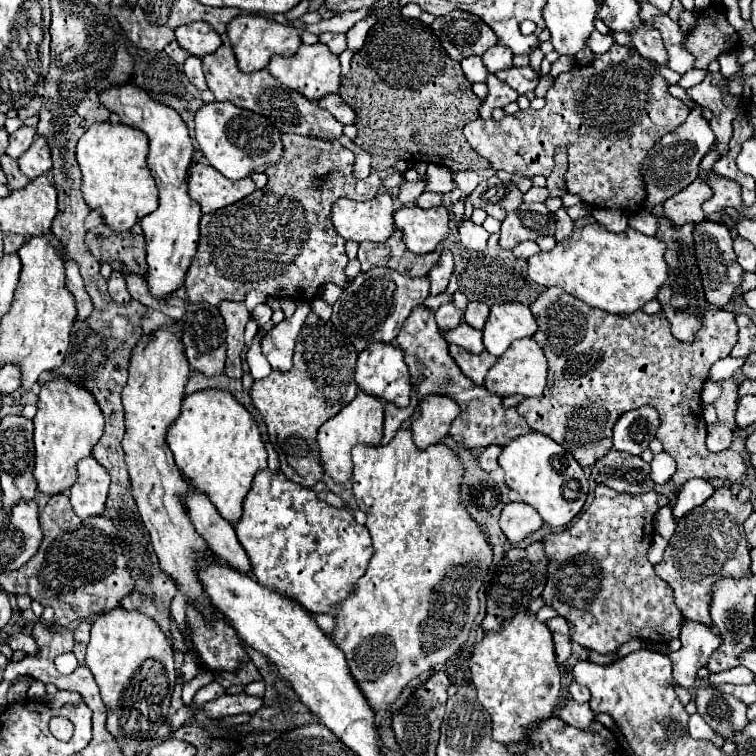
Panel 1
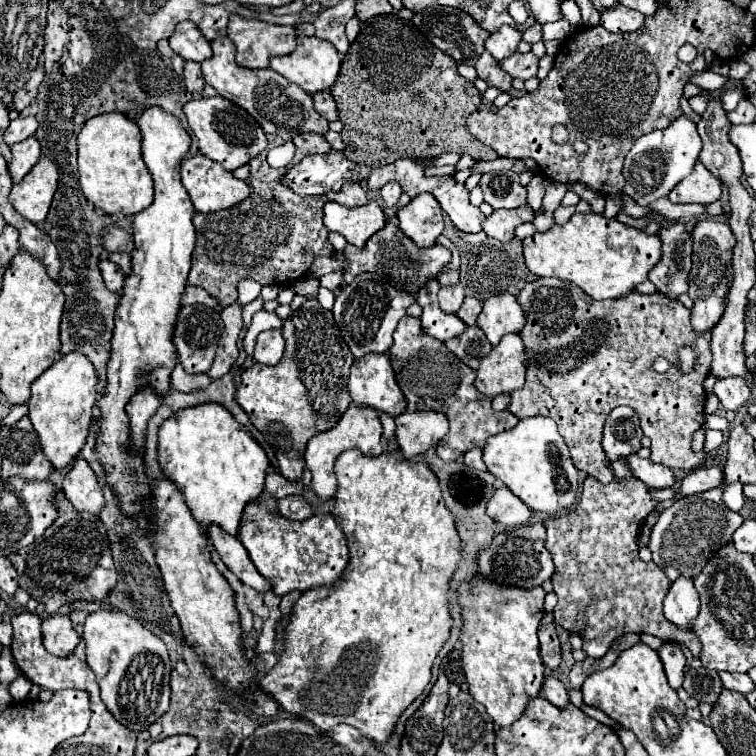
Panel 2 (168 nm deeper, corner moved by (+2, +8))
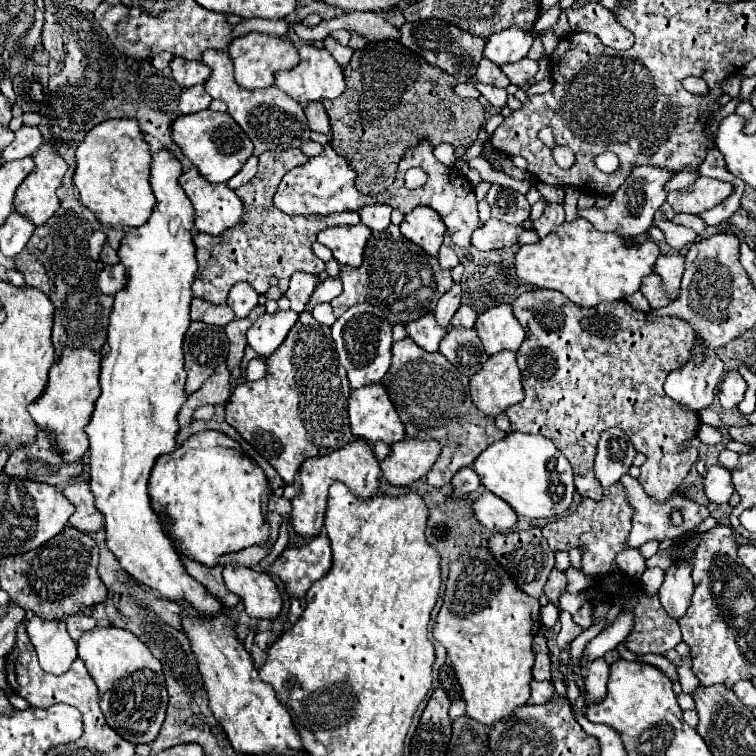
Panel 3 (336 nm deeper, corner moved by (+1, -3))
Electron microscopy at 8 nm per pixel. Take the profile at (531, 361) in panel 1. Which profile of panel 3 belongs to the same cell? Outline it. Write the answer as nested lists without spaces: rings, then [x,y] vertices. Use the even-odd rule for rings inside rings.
[[[513,352],[489,356],[483,368],[471,376],[471,400],[489,416],[497,416],[523,400],[521,374]]]

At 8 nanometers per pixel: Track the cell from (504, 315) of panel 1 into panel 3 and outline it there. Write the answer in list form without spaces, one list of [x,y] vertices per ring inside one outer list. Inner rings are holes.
[[[509,304],[493,306],[487,312],[483,312],[475,322],[475,330],[489,356],[503,350],[517,352],[525,336]]]

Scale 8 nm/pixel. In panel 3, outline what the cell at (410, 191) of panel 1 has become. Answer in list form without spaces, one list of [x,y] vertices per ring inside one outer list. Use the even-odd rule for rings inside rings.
[[[375,204],[375,206],[367,206],[367,208],[361,208],[359,210],[359,218],[361,222],[371,230],[371,232],[383,232],[391,220],[391,206],[385,206],[385,204]]]

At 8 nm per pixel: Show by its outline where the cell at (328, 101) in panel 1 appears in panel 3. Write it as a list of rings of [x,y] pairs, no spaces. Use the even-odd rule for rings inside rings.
[[[309,102],[305,106],[305,114],[307,114],[307,124],[313,132],[321,132],[321,134],[329,134],[331,126],[329,126],[329,116],[323,108],[321,102]]]

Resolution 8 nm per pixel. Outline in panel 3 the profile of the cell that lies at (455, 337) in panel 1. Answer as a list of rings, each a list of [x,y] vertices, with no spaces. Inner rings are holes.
[[[433,314],[423,316],[423,318],[407,324],[405,330],[407,330],[407,336],[427,352],[437,352],[441,338],[447,334],[445,328],[439,328],[439,324],[435,322]]]

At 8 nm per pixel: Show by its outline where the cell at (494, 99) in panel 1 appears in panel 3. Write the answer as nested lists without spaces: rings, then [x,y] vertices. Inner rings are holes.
[[[481,58],[479,62],[479,68],[477,68],[477,74],[475,78],[483,84],[491,84],[491,86],[497,86],[497,88],[507,88],[511,82],[507,80],[507,76],[501,72],[501,68],[497,64],[493,64],[489,58]]]

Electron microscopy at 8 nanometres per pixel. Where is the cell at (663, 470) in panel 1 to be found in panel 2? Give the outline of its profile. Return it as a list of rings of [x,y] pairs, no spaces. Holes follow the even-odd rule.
[[[636,453],[628,457],[628,465],[630,465],[634,477],[644,481],[648,487],[664,489],[664,487],[672,487],[676,483],[672,469],[668,469],[666,465],[660,465],[660,463],[652,463],[650,459],[640,459]]]

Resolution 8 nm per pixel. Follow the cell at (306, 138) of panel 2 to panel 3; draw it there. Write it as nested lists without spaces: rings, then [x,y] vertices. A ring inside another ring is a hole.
[[[299,148],[283,150],[283,152],[263,152],[259,156],[259,170],[253,180],[245,186],[237,188],[245,214],[241,222],[221,236],[195,234],[193,242],[197,248],[199,270],[193,282],[193,296],[203,298],[211,304],[225,304],[227,294],[233,284],[249,282],[257,294],[265,294],[269,290],[269,280],[279,280],[279,290],[285,294],[289,278],[293,272],[309,272],[319,274],[325,270],[325,262],[313,256],[311,244],[315,242],[317,232],[329,226],[355,225],[359,216],[357,212],[343,212],[335,216],[287,216],[273,206],[273,194],[279,184],[279,176],[287,174],[291,168],[307,162],[307,156]]]

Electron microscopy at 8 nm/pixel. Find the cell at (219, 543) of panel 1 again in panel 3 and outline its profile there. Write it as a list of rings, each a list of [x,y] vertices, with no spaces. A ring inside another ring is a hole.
[[[225,566],[223,578],[227,588],[243,600],[245,612],[251,618],[275,620],[281,614],[281,594],[267,574],[245,566]]]

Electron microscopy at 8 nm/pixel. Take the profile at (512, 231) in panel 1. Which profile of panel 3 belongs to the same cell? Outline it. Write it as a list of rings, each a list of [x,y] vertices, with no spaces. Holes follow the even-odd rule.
[[[495,218],[487,220],[481,228],[477,228],[473,232],[471,244],[477,250],[495,250],[495,248],[507,248],[513,246],[517,242],[517,236],[523,232],[523,226],[511,226],[511,224],[503,224]]]

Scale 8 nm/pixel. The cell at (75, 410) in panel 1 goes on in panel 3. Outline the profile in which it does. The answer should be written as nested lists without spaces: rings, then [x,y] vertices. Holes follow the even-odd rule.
[[[67,348],[49,370],[49,382],[43,396],[29,408],[31,418],[41,430],[57,434],[55,448],[65,450],[63,458],[75,462],[89,448],[85,426],[91,420],[95,400],[99,398],[99,364],[101,352],[91,348]]]

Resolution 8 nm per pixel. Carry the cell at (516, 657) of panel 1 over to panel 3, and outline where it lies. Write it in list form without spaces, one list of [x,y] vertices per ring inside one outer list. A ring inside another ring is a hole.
[[[487,544],[465,550],[449,564],[433,638],[445,646],[451,658],[469,718],[489,726],[529,702],[531,640],[541,626],[539,608],[539,600],[515,586]]]

